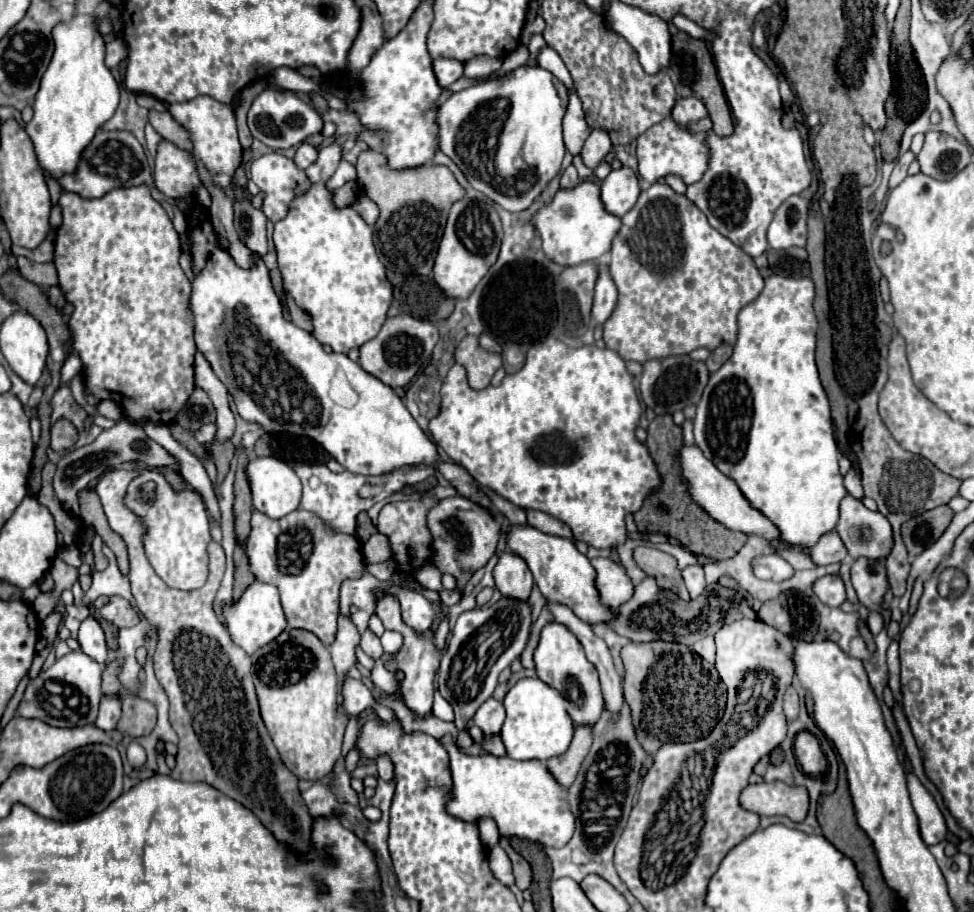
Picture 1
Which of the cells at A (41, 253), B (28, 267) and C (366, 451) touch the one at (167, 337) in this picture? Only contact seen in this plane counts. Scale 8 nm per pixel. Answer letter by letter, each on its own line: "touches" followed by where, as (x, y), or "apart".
A: touches (54, 244)
B: touches (56, 273)
C: touches (192, 316)

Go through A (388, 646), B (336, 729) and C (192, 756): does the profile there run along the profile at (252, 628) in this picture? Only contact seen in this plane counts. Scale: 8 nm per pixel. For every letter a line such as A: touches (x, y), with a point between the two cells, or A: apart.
A: apart
B: touches (270, 641)
C: touches (233, 641)

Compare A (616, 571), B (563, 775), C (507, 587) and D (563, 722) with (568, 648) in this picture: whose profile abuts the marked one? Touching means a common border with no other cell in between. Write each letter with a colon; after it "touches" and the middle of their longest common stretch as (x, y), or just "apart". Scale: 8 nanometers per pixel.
A: apart
B: touches (584, 724)
C: apart
D: touches (561, 695)

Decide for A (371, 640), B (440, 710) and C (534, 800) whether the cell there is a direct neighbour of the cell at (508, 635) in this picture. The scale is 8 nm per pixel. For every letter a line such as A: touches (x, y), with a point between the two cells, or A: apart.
A: apart
B: touches (447, 701)
C: touches (457, 746)

